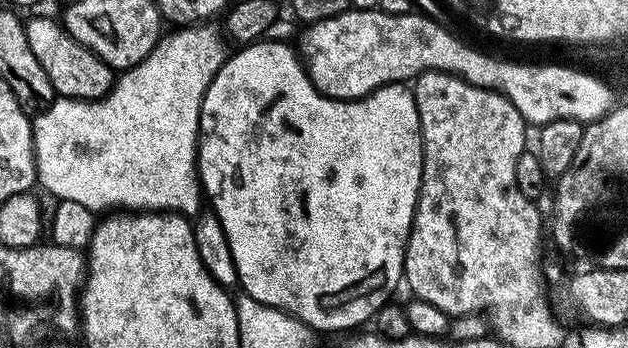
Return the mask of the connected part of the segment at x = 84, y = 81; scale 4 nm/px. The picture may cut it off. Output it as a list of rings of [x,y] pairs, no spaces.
[[[28,17],[25,25],[29,36],[29,48],[33,48],[33,56],[37,56],[41,68],[45,68],[45,76],[49,76],[58,97],[80,98],[91,102],[94,98],[105,97],[114,86],[116,71],[112,70],[105,60],[101,60],[98,54],[73,40],[70,32],[63,27],[62,21]]]

